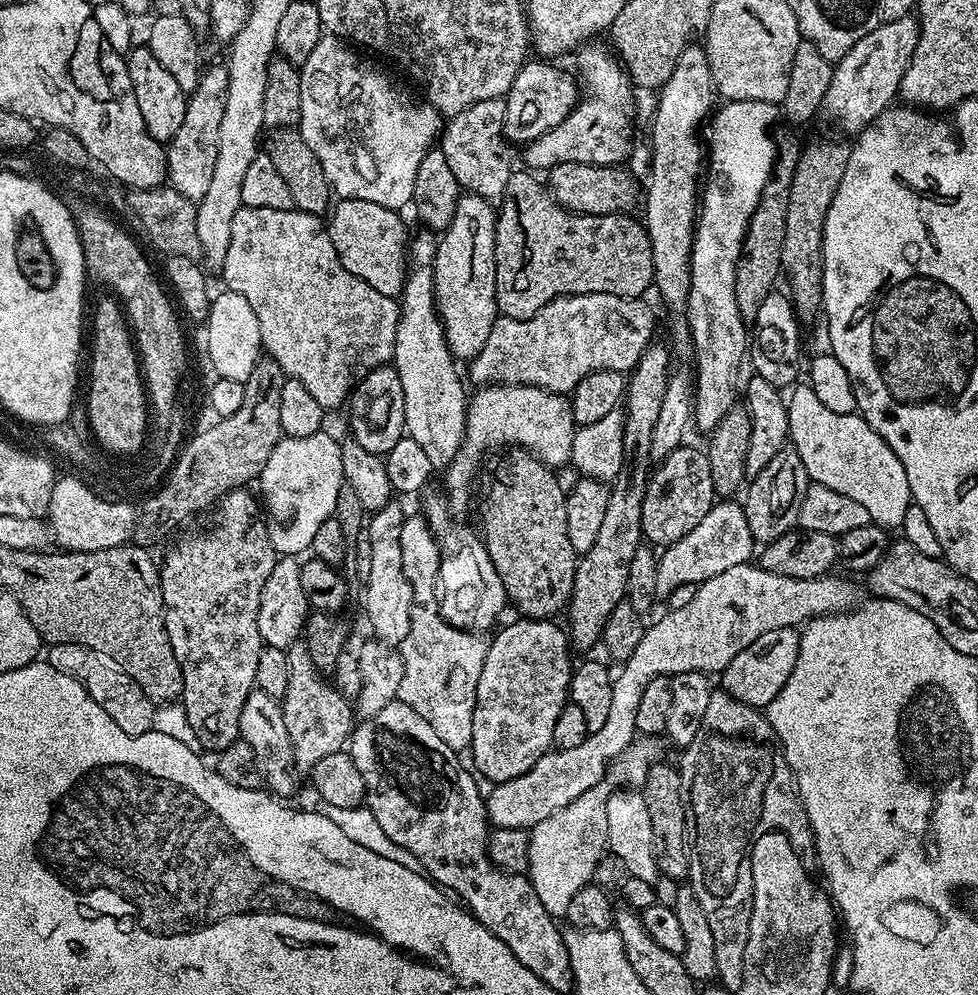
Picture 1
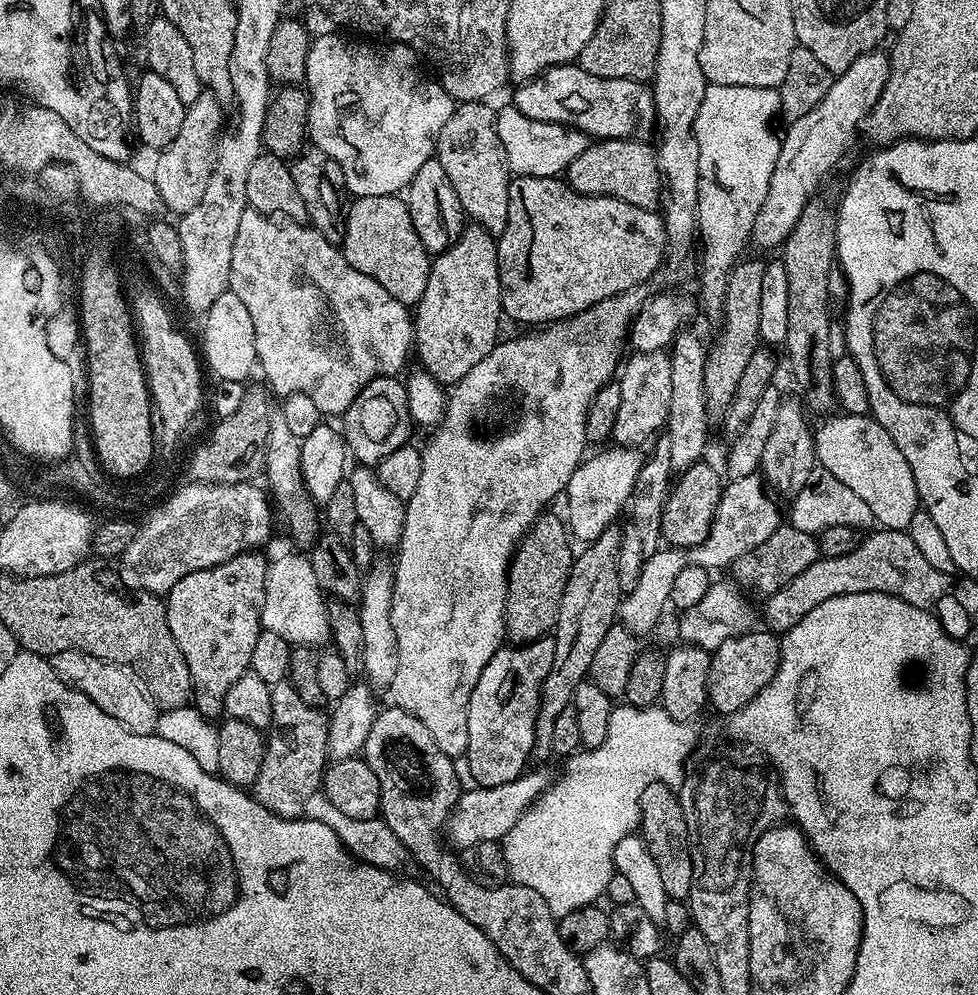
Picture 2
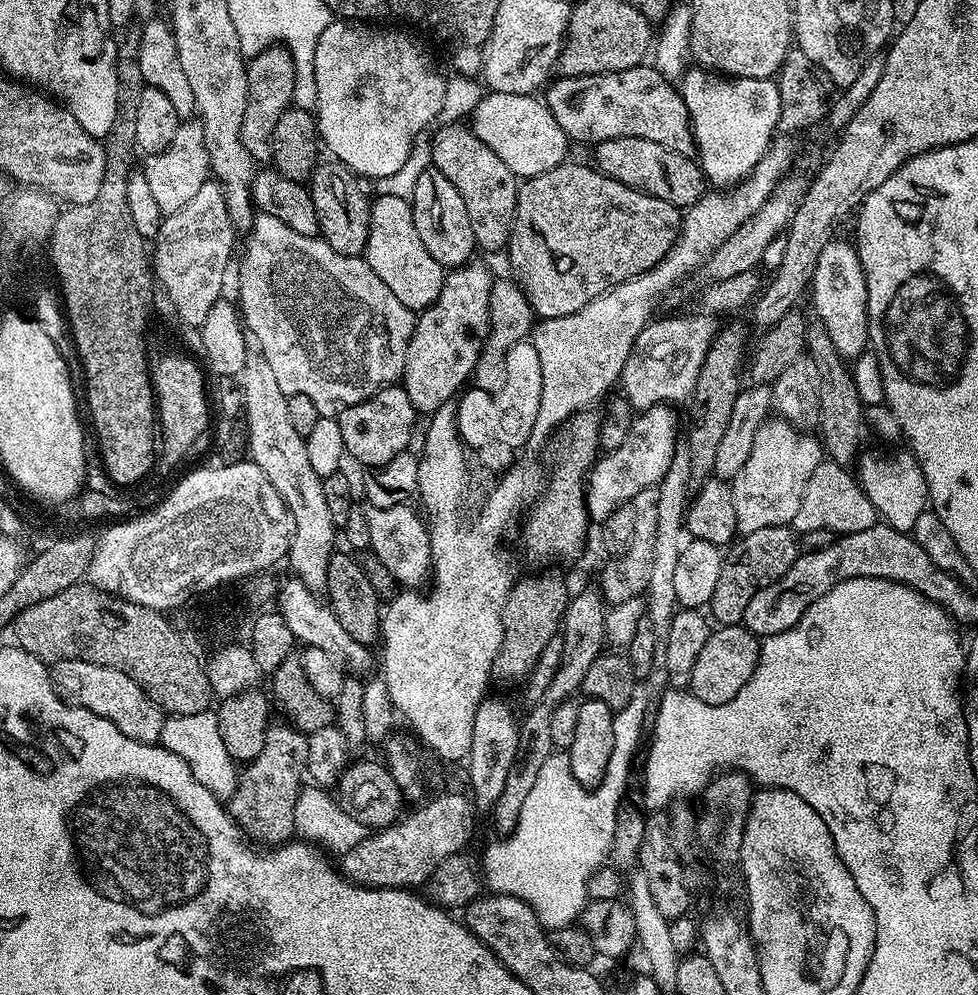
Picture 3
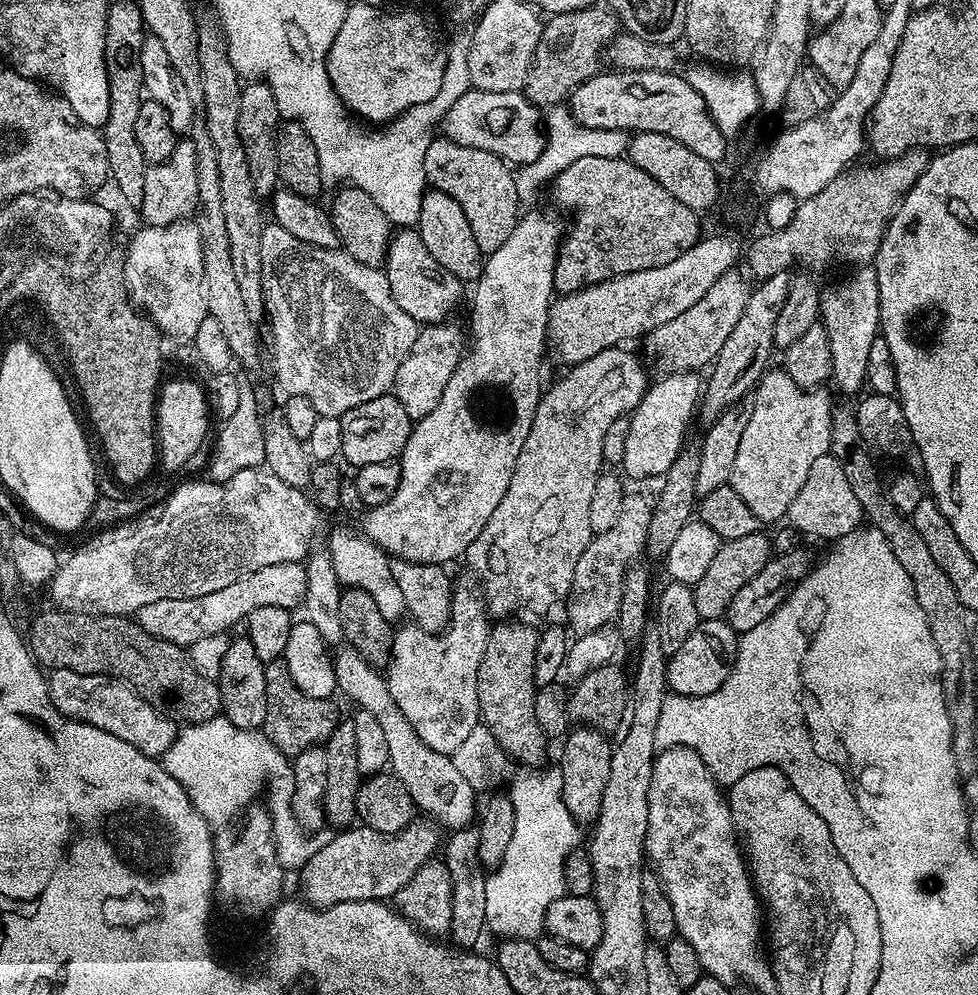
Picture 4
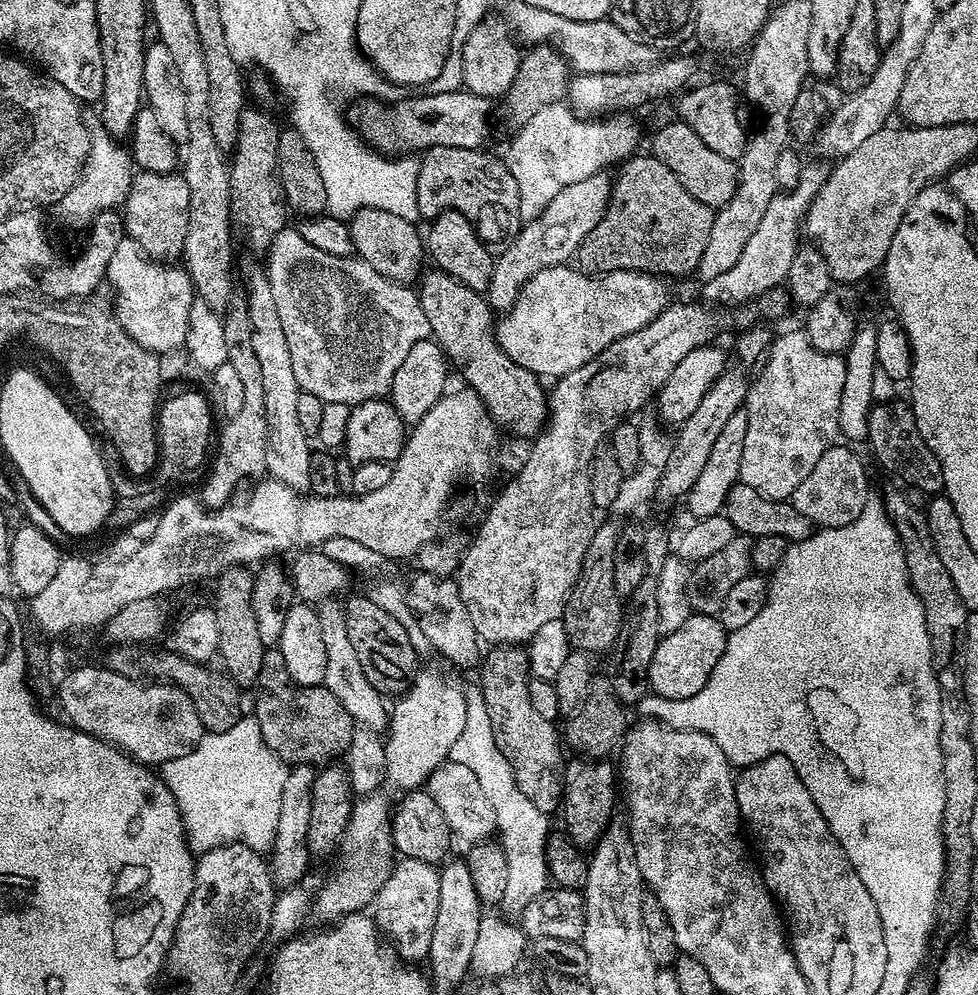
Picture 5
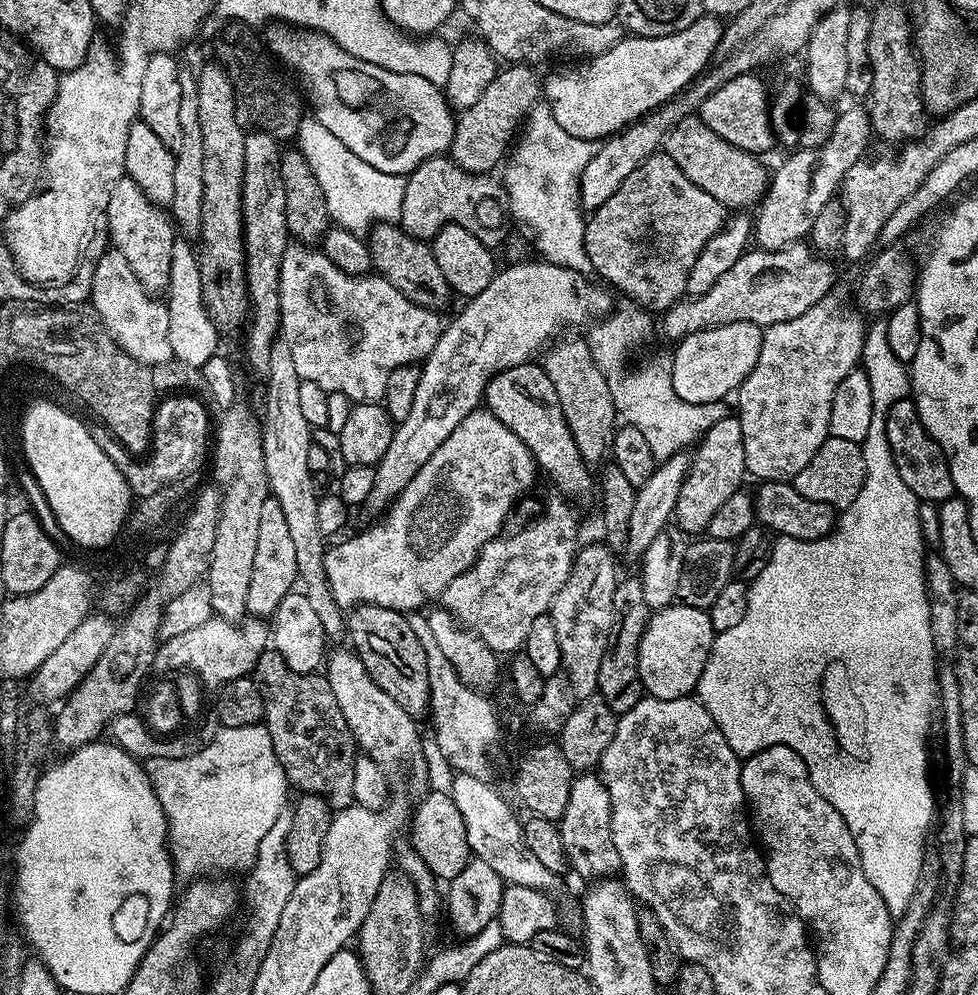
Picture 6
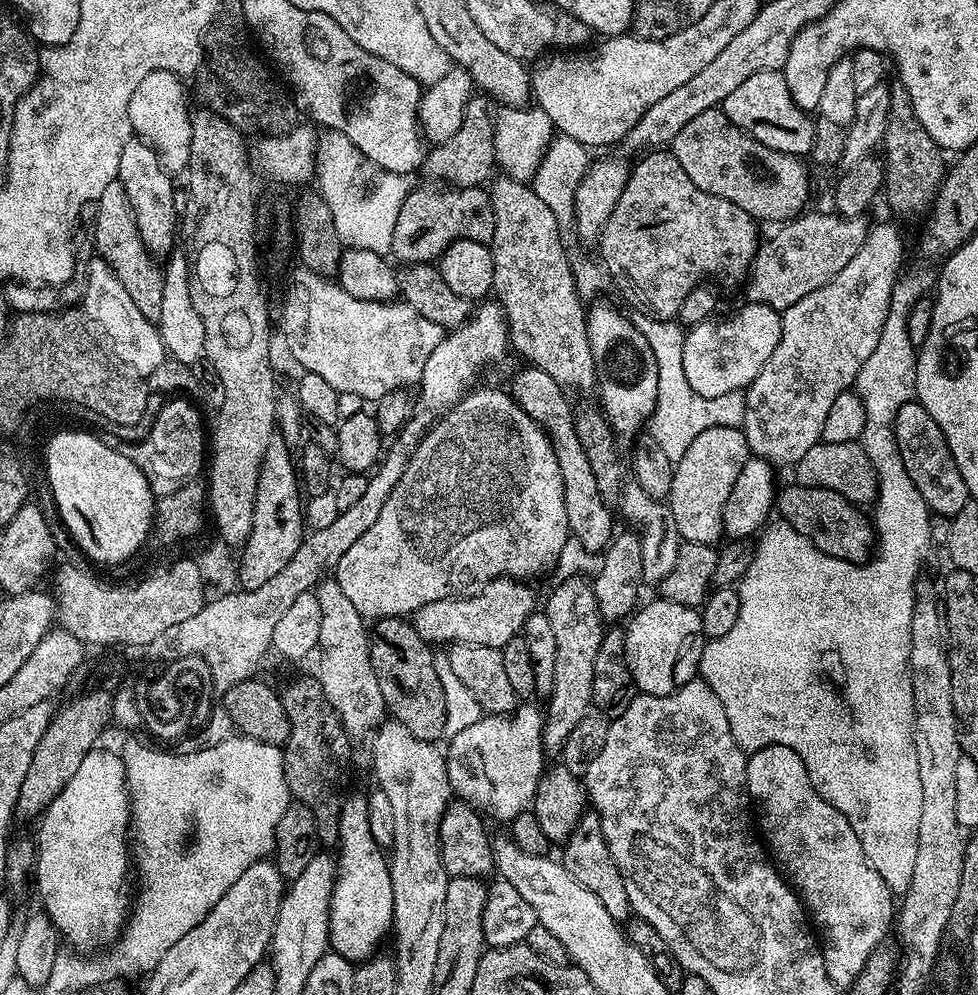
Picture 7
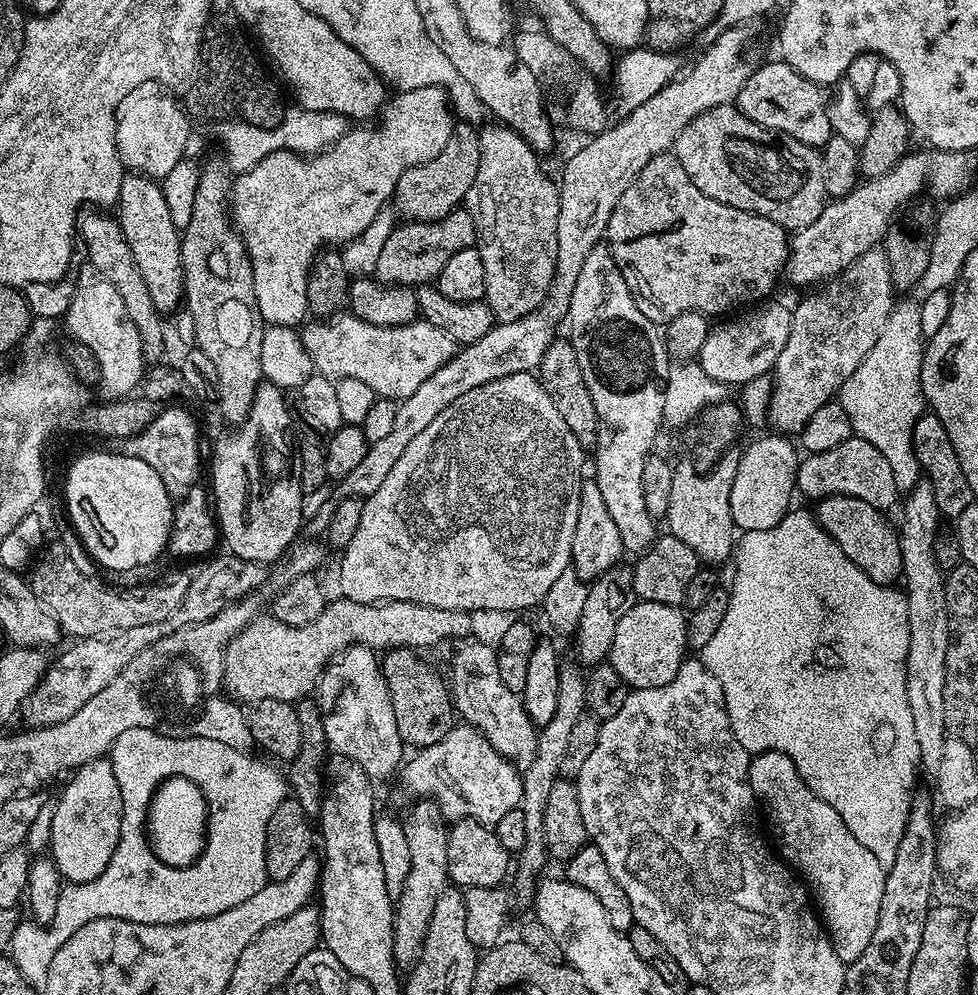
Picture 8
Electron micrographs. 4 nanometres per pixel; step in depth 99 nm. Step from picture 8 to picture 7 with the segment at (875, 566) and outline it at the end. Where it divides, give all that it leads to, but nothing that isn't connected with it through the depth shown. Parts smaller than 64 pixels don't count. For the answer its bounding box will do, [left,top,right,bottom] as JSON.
[774,483,876,564]

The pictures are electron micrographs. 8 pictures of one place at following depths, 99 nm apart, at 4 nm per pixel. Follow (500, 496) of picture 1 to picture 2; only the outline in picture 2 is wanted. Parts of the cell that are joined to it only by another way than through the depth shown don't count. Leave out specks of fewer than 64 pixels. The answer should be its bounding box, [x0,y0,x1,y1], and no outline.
[504,514,573,645]

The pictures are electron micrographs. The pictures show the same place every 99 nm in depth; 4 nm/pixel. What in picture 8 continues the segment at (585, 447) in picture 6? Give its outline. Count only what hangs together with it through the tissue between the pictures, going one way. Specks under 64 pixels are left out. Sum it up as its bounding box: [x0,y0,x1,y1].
[463,122,560,323]

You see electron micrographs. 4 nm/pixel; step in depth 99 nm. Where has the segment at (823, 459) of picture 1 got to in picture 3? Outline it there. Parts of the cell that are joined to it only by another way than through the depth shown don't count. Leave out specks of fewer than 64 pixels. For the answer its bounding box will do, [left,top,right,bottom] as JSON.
[858,451,929,533]

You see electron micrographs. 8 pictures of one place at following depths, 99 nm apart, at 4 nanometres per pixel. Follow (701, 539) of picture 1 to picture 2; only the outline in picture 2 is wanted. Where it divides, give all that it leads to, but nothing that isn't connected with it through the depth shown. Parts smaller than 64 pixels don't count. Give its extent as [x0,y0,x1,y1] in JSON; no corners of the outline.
[618,475,782,638]

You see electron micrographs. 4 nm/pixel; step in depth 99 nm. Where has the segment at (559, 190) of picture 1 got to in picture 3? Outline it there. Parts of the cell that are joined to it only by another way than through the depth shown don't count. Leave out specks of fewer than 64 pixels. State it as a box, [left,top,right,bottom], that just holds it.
[594,136,706,210]

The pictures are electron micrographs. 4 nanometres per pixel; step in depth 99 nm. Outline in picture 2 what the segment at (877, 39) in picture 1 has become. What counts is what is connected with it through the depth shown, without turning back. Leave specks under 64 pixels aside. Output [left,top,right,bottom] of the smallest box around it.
[750,50,890,249]

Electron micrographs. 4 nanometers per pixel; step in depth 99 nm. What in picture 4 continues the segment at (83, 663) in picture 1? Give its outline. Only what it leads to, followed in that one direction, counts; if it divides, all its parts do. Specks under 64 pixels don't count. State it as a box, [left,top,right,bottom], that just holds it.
[47,668,178,758]

